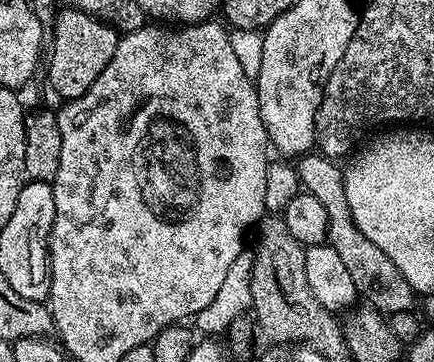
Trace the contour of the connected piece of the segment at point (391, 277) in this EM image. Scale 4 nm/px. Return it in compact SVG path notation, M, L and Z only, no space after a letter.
M311 151L297 158L296 168L299 186L305 192L316 195L316 199L320 199L320 203L324 206L329 221L327 242L336 248L337 255L351 273L352 283L356 286L359 298L367 306L388 317L395 314L398 309L413 308L416 294L408 281L404 279L404 275L400 274L400 269L396 267L392 259L388 259L388 255L384 251L380 251L380 247L376 246L376 243L372 243L356 227L351 209L348 207L348 197L344 192L345 172L343 168L318 151Z

